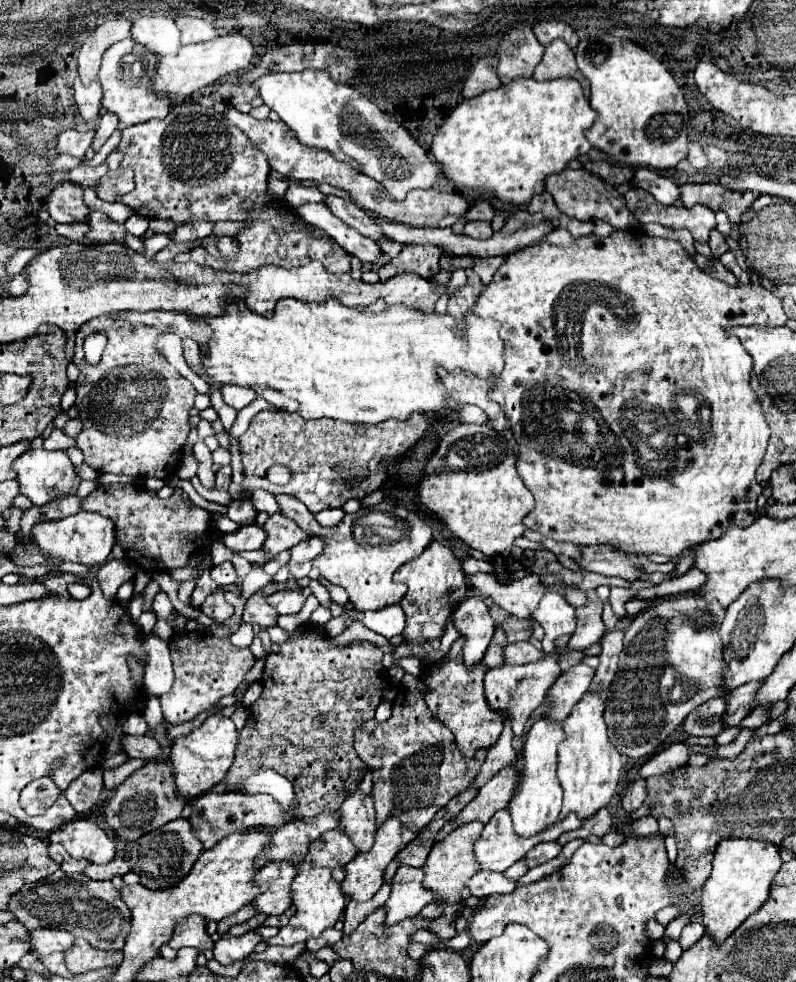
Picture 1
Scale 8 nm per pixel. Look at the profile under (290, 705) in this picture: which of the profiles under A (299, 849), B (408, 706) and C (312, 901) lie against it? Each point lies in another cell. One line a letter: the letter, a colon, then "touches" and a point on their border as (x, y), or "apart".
A: touches (317, 815)
B: touches (354, 744)
C: apart

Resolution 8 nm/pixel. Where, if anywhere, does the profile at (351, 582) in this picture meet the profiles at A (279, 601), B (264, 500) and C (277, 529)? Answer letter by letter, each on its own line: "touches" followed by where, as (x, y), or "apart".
A: apart
B: touches (278, 504)
C: touches (296, 523)

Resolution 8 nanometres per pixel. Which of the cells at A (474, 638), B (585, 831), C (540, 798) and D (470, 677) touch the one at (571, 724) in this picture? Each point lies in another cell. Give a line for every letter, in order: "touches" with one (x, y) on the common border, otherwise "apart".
A: apart
B: touches (597, 813)
C: touches (556, 771)
D: apart

